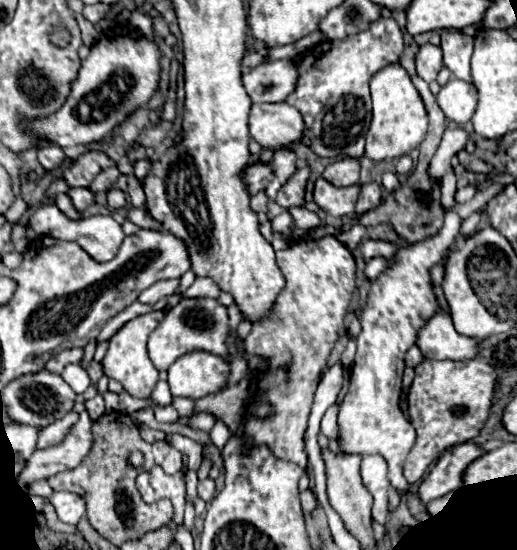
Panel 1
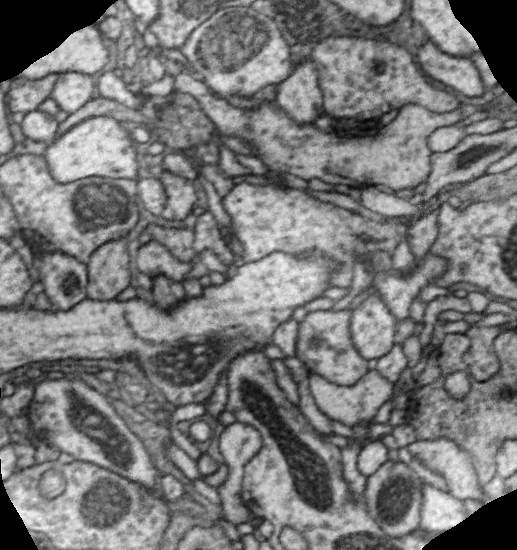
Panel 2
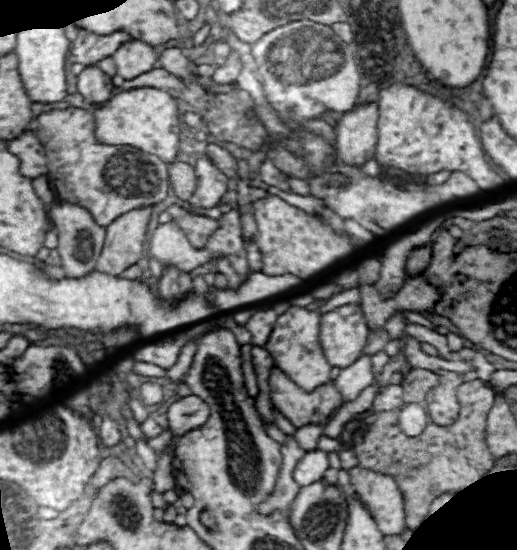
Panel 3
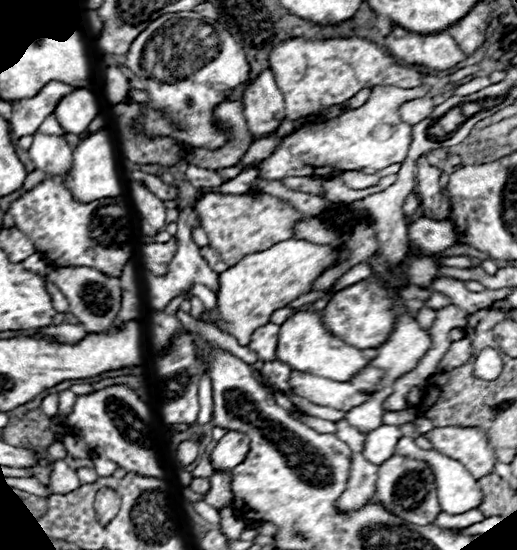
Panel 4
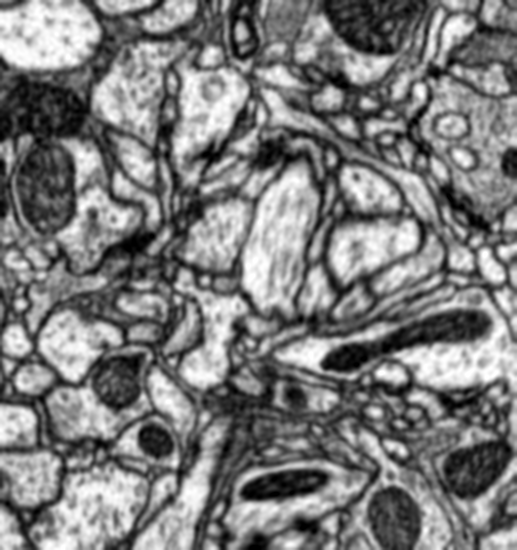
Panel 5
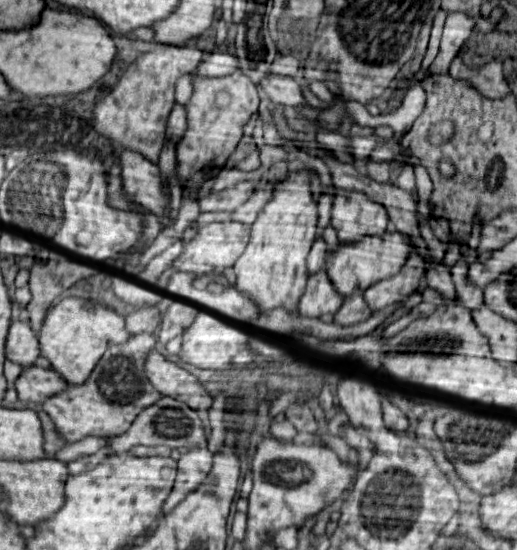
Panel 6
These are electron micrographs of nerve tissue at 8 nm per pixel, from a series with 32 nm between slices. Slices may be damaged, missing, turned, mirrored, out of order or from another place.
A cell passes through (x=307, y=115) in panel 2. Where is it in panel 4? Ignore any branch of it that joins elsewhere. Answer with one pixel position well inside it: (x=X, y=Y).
(x=263, y=108)

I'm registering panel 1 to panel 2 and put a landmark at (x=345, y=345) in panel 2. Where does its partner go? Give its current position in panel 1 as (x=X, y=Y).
(x=185, y=347)

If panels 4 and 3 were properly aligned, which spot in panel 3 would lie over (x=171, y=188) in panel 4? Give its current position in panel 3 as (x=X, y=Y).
(x=242, y=173)

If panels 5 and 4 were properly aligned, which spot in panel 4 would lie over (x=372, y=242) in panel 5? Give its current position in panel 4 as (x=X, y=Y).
(x=313, y=350)

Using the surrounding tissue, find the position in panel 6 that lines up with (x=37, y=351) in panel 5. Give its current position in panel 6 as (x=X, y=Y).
(x=41, y=355)

